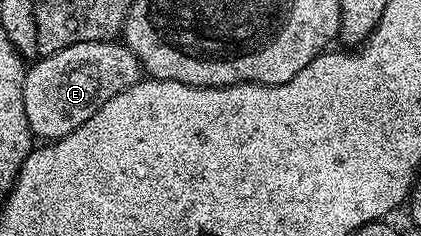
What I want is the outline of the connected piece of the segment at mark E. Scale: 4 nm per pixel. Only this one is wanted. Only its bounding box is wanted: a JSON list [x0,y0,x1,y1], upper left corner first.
[23,41,142,140]

